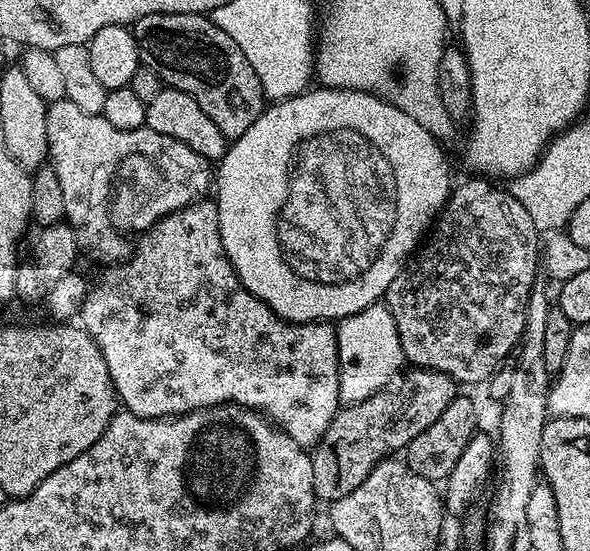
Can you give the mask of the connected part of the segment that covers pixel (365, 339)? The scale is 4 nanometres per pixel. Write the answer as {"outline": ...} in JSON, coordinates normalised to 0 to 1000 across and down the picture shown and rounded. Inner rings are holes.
{"outline":[[[654,550],[627,552],[619,563],[573,583],[575,604],[575,724],[583,735],[608,733],[636,711],[654,706],[669,681],[678,681],[676,666],[685,666],[686,648],[680,635],[676,601],[666,584],[666,570]]]}

